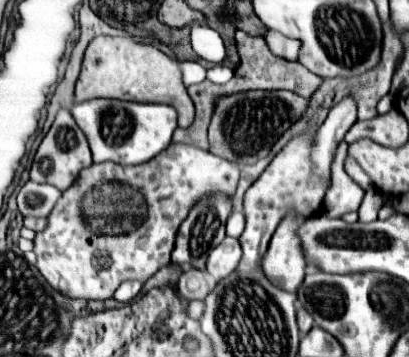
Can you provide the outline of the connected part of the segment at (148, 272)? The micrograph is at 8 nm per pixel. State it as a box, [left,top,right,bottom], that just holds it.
[33,144,241,300]

